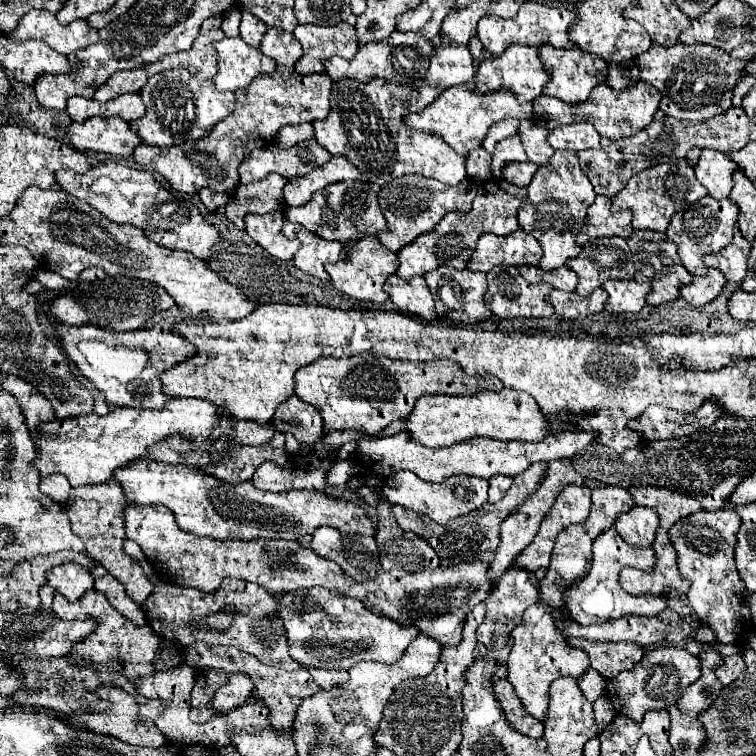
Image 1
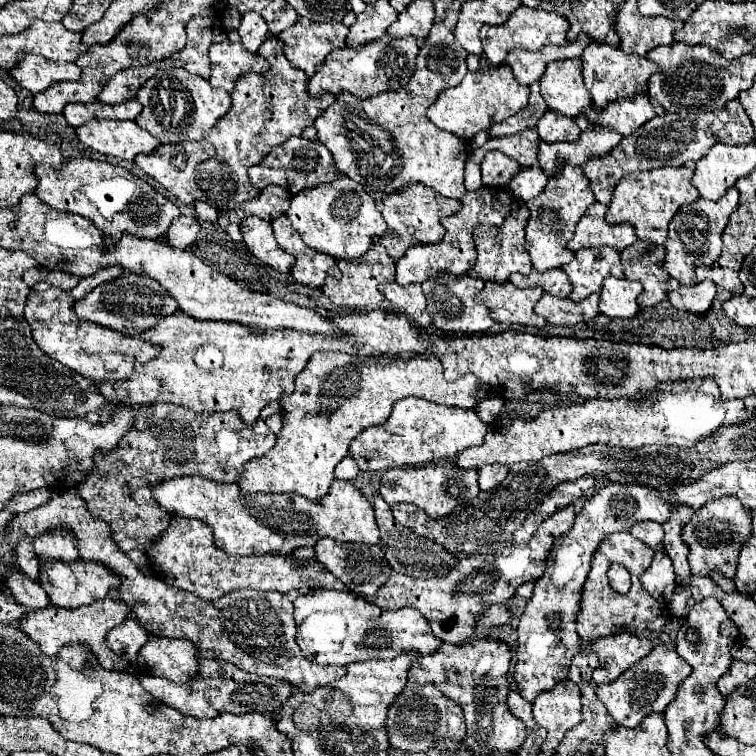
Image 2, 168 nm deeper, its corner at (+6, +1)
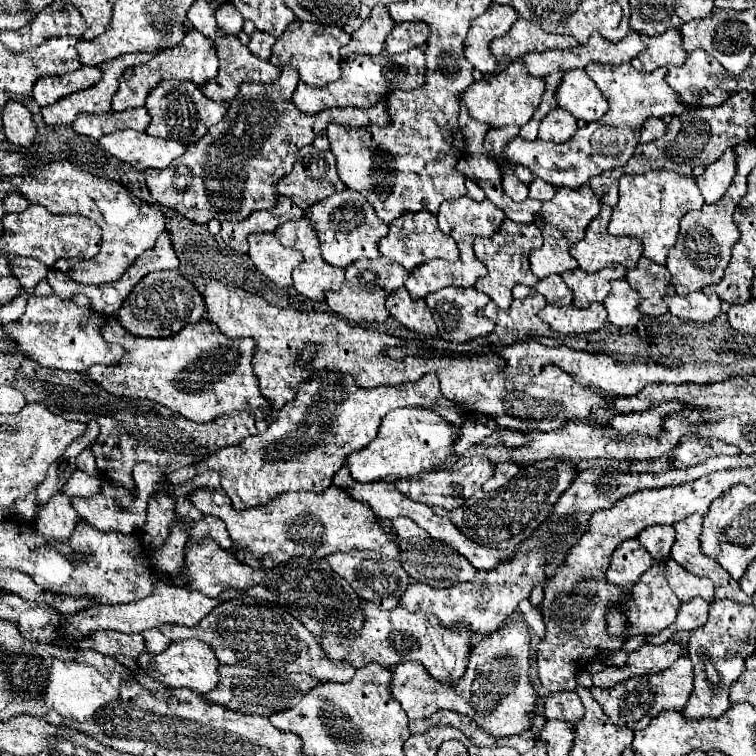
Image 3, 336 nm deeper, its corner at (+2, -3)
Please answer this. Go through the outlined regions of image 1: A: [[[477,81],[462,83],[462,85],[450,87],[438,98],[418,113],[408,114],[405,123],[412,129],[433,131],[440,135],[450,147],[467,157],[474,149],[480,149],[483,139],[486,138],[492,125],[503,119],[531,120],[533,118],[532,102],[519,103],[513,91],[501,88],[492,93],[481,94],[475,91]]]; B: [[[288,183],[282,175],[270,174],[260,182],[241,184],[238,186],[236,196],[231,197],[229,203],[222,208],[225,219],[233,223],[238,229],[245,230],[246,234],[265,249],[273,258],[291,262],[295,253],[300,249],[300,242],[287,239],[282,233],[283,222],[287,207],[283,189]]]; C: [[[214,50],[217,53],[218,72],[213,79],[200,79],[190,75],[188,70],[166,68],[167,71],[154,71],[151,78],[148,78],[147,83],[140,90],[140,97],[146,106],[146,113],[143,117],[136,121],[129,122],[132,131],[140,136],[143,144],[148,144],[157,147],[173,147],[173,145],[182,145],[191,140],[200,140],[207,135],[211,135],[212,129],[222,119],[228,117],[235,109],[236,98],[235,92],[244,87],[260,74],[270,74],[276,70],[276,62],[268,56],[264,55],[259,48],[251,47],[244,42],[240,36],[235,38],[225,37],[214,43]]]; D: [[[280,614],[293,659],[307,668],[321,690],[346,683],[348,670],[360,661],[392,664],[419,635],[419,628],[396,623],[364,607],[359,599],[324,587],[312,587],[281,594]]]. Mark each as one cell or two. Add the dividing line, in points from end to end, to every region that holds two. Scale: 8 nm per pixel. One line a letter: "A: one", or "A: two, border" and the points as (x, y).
A: one
B: two, border (284, 214), (276, 211), (264, 214), (249, 213), (243, 219), (245, 229)
C: two, border (213, 79), (214, 86), (218, 90), (232, 90), (234, 92)
D: two, border (308, 669), (310, 667), (319, 667), (347, 671)

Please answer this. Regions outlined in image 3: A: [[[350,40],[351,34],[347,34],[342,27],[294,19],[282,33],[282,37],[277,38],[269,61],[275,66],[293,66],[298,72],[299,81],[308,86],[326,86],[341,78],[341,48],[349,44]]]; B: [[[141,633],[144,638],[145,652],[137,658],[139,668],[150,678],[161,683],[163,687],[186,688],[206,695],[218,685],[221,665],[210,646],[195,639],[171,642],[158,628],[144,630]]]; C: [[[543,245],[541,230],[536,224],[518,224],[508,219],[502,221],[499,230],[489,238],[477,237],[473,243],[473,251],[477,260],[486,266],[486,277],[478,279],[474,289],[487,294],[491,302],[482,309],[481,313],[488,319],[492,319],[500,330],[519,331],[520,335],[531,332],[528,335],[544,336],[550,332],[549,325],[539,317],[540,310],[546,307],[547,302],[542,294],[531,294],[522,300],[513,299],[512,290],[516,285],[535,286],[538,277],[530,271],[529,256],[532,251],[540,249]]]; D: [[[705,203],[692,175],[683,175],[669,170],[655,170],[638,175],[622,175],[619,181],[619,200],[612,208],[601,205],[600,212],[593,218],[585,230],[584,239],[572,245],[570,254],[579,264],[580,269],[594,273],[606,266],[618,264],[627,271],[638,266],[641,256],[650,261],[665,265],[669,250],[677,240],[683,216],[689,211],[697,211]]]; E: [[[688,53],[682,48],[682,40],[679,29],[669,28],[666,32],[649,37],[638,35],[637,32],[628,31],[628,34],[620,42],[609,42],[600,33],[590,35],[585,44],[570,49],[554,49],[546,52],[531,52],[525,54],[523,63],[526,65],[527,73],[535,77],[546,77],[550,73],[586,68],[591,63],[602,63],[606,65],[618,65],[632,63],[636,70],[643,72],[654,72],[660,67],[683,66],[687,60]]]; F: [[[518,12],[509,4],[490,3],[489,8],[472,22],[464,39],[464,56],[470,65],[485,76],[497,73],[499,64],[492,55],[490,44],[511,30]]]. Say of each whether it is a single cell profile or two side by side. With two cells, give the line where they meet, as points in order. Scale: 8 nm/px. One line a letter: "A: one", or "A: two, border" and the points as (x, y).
A: one
B: two, border (171, 642), (165, 650), (159, 653), (153, 654), (145, 651)
C: two, border (513, 299), (505, 309), (491, 302)
D: two, border (612, 208), (606, 224), (606, 230), (612, 235), (635, 237), (642, 244), (643, 254)
E: two, border (641, 35), (640, 38), (646, 48), (630, 62)
F: one

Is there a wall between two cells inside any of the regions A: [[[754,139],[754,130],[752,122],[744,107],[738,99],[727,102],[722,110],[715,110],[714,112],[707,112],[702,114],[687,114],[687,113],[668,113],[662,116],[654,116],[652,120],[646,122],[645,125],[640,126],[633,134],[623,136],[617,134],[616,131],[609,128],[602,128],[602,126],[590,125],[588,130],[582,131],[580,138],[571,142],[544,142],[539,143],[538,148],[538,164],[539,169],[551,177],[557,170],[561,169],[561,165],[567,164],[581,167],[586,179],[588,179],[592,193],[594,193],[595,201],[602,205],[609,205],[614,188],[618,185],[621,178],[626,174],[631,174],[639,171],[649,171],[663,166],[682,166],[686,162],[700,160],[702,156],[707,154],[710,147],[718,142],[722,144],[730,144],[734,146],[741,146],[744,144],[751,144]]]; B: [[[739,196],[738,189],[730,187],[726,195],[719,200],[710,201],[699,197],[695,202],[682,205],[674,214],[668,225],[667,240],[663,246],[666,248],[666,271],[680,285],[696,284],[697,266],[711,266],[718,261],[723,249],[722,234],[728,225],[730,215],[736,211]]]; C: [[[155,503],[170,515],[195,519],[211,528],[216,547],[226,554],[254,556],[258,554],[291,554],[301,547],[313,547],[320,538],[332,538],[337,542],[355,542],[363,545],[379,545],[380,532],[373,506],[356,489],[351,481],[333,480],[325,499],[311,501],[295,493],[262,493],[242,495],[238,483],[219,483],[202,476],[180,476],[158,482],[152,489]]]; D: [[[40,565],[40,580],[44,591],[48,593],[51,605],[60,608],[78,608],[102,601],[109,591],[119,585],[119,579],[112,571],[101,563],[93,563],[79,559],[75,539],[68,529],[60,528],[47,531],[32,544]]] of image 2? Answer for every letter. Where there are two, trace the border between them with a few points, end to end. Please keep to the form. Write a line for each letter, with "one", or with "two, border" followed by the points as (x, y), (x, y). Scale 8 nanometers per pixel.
A: two, border (622, 137), (613, 148), (600, 156), (592, 156), (581, 167)
B: one
C: one
D: two, border (79, 559), (72, 562), (48, 560), (42, 566)

